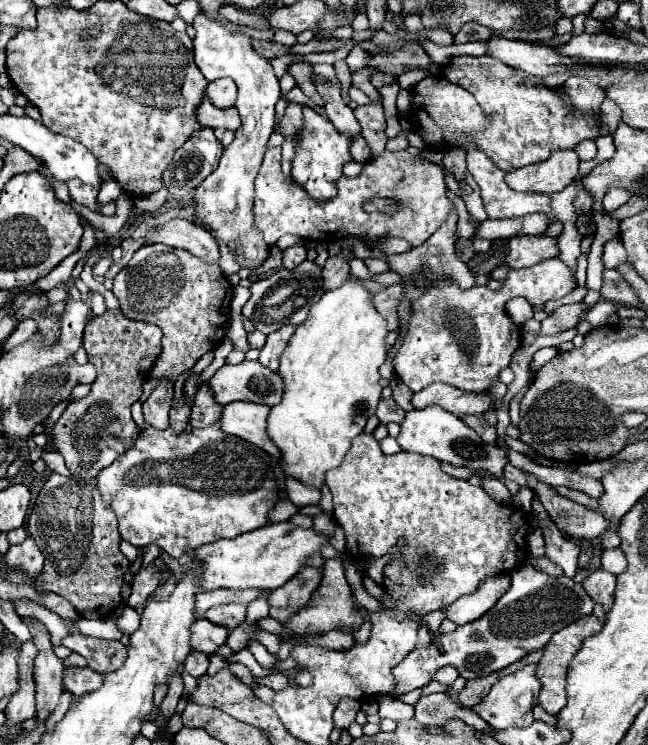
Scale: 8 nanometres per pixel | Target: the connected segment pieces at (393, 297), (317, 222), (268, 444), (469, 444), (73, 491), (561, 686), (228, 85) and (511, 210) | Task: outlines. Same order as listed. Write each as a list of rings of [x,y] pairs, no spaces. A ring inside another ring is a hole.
[[[392,285],[392,287],[388,287],[380,293],[374,293],[374,305],[388,319],[390,331],[400,327],[400,323],[398,323],[398,305],[400,305],[402,295],[404,295],[402,285]]]
[[[270,147],[264,155],[262,167],[254,181],[254,227],[264,235],[268,247],[274,247],[282,235],[298,235],[302,239],[336,241],[347,235],[356,235],[366,241],[378,241],[382,237],[404,237],[414,247],[422,245],[446,219],[454,213],[452,201],[446,197],[448,187],[444,173],[434,163],[418,161],[406,151],[384,151],[378,161],[364,163],[358,177],[340,177],[338,195],[330,201],[314,201],[298,185],[286,185],[280,171],[280,147]],[[374,197],[398,197],[402,209],[390,217],[378,213],[366,213],[362,203]]]
[[[238,401],[224,407],[222,413],[222,431],[230,435],[238,435],[246,439],[252,445],[258,445],[266,453],[270,453],[274,459],[280,459],[280,449],[274,445],[274,441],[268,437],[266,425],[268,425],[268,405],[260,403],[248,403]]]
[[[434,405],[406,413],[406,419],[400,423],[400,435],[396,437],[396,441],[404,451],[430,455],[438,461],[460,465],[460,467],[470,467],[474,471],[488,471],[496,477],[502,477],[502,469],[508,463],[506,453],[498,445],[486,445],[478,437],[478,433],[470,429],[462,419]]]
[[[50,473],[28,515],[28,531],[46,557],[40,573],[46,589],[68,599],[86,619],[108,617],[120,605],[120,585],[130,561],[118,549],[118,519],[94,483]]]
[[[590,613],[590,615],[584,615],[580,617],[578,621],[566,625],[562,631],[554,633],[552,639],[548,641],[546,645],[546,651],[544,651],[544,657],[540,659],[538,663],[538,679],[542,681],[542,691],[540,691],[540,705],[550,713],[550,715],[558,715],[560,709],[566,705],[566,671],[568,671],[568,665],[572,661],[572,657],[576,655],[576,651],[582,647],[582,641],[594,633],[598,633],[602,629],[602,623],[600,619]]]
[[[216,79],[208,83],[206,95],[220,109],[232,107],[236,101],[236,83],[232,79]]]
[[[478,151],[468,153],[466,161],[468,161],[468,171],[472,173],[474,181],[480,187],[480,195],[482,195],[482,203],[488,213],[488,219],[508,219],[508,217],[522,217],[528,213],[542,213],[548,217],[550,225],[560,221],[558,215],[552,211],[552,195],[548,195],[548,193],[520,193],[520,191],[510,189],[506,183],[506,173],[500,167],[496,167],[484,153],[478,153]]]

